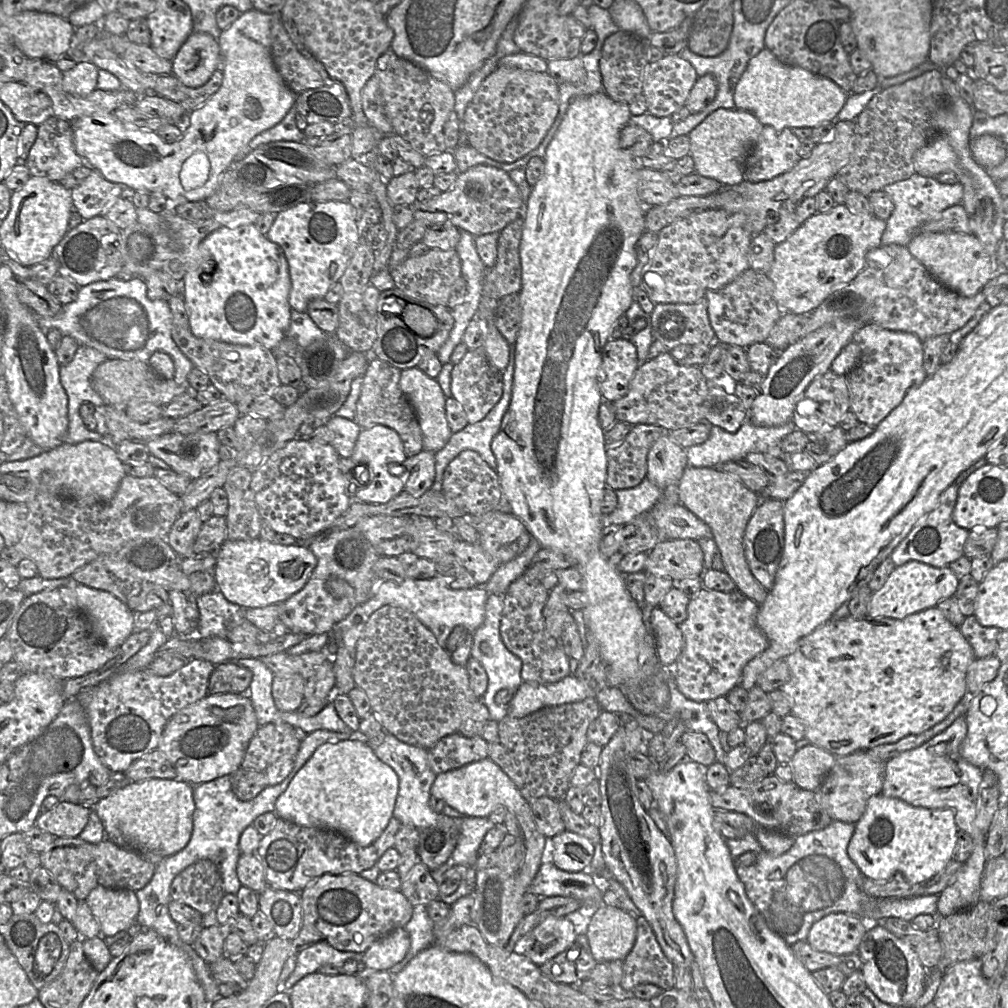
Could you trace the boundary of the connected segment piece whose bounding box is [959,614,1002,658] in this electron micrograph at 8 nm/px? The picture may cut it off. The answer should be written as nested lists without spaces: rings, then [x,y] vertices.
[[[967,616],[959,629],[972,647],[976,658],[985,658],[995,655],[998,644],[998,636],[1002,630],[997,627],[981,625],[976,616]]]

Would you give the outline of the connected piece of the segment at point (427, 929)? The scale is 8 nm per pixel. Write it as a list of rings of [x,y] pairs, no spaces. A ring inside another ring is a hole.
[[[426,905],[413,906],[412,917],[404,927],[410,936],[410,947],[404,959],[389,969],[392,976],[399,973],[420,951],[434,943],[434,922]]]

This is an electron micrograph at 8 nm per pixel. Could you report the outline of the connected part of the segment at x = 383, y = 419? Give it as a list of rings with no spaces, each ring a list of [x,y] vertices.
[[[378,358],[370,360],[356,404],[354,422],[362,429],[376,425],[393,429],[400,436],[407,457],[411,457],[423,450],[423,438],[415,411],[399,385],[401,371]]]

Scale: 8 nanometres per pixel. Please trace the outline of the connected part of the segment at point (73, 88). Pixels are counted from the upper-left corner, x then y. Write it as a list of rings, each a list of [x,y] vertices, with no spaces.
[[[90,61],[77,63],[74,68],[63,72],[64,91],[75,97],[89,95],[97,89],[98,71],[99,68]]]

